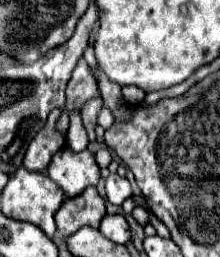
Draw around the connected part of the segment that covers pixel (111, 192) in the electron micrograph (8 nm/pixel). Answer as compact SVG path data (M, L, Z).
M110 174L106 178L106 198L110 204L122 206L124 200L128 200L130 196L132 196L132 188L126 178L120 178L118 174Z

